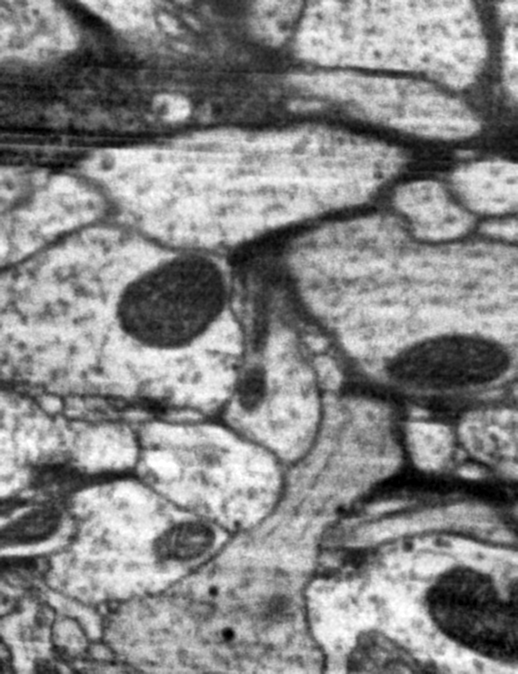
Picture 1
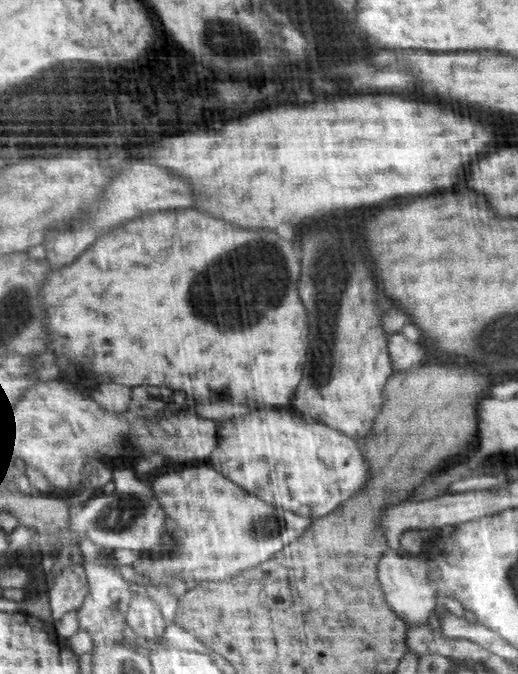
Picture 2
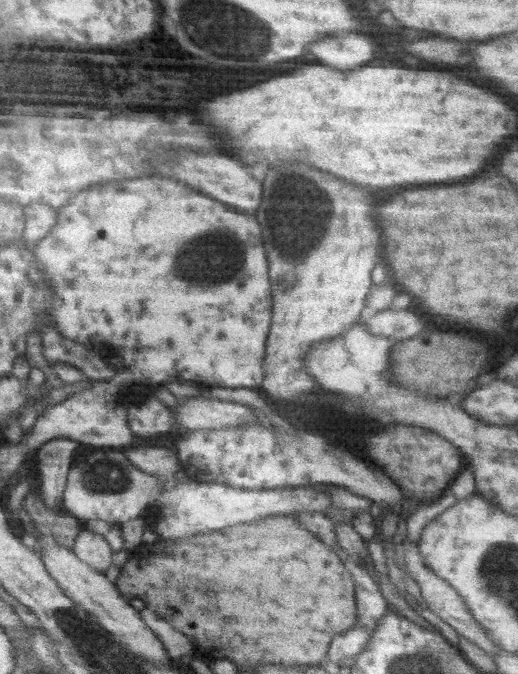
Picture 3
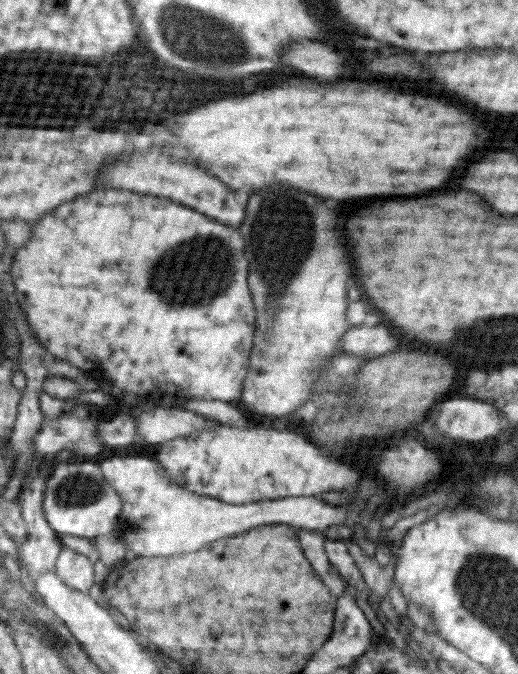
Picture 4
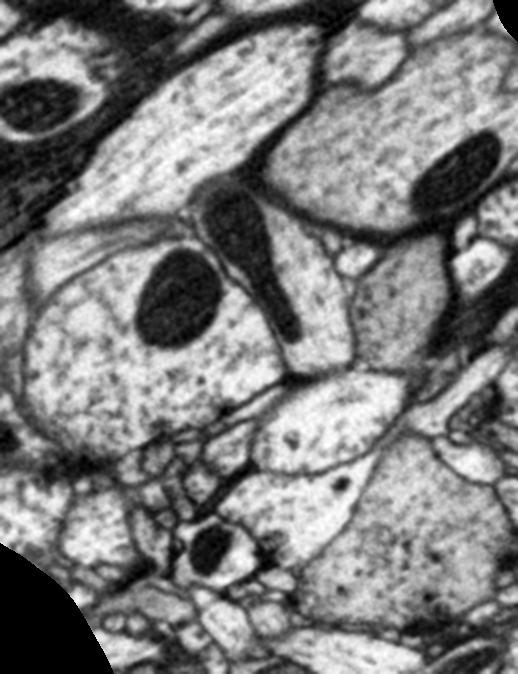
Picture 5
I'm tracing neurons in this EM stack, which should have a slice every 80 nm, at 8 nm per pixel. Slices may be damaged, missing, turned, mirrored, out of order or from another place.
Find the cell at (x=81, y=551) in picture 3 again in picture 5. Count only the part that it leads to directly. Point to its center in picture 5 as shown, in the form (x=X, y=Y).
(x=271, y=620)

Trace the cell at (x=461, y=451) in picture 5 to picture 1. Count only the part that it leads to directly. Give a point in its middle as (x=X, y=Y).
(x=468, y=612)

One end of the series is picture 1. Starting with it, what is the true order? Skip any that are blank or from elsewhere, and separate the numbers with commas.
1, 2, 5, 4, 3

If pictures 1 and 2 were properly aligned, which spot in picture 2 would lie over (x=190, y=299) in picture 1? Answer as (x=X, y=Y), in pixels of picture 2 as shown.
(x=256, y=285)

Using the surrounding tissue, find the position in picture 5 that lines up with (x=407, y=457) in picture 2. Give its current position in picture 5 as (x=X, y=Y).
(x=411, y=354)

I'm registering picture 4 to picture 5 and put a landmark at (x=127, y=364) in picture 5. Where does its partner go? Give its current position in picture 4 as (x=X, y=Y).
(x=112, y=294)

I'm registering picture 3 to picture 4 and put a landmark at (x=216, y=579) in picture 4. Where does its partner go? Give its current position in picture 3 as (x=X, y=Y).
(x=234, y=566)

